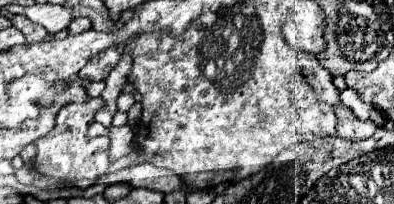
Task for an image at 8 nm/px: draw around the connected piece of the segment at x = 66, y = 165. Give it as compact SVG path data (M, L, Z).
M89 95L88 100L84 100L84 104L76 104L76 102L62 104L64 108L56 112L54 130L48 136L44 136L42 140L36 142L38 154L36 154L36 160L34 160L34 168L40 174L52 176L52 178L62 180L62 182L76 182L80 178L98 178L98 176L106 174L106 170L110 166L110 160L108 160L110 140L106 136L86 140L86 130L94 122L94 112L100 106L102 106L102 100L92 98Z

